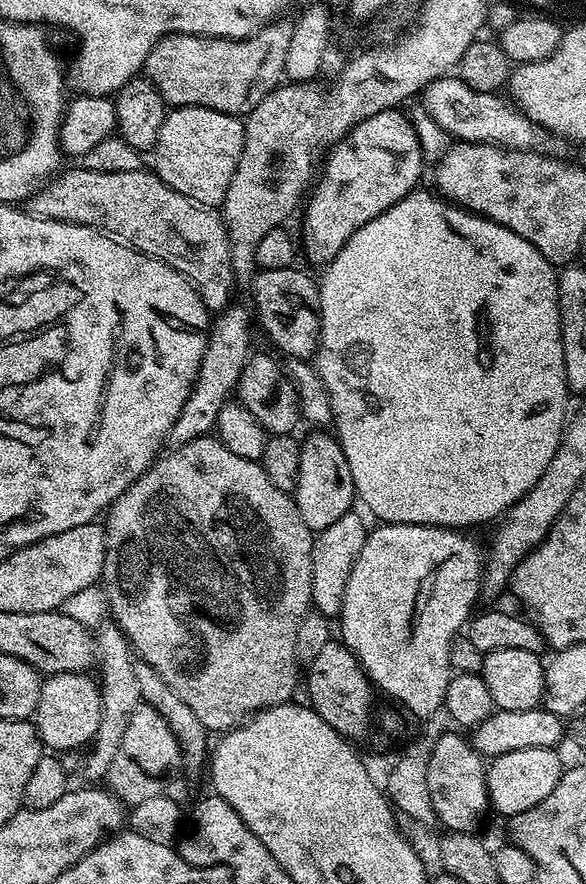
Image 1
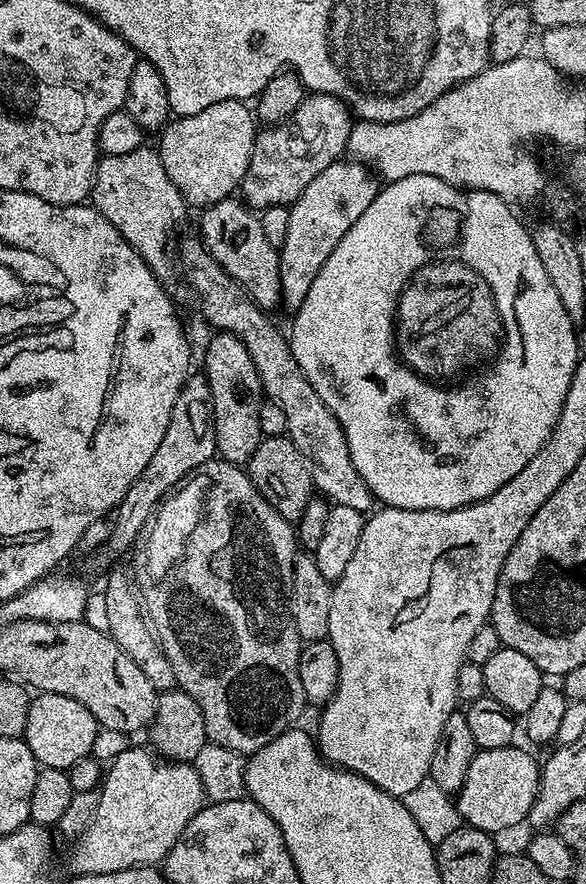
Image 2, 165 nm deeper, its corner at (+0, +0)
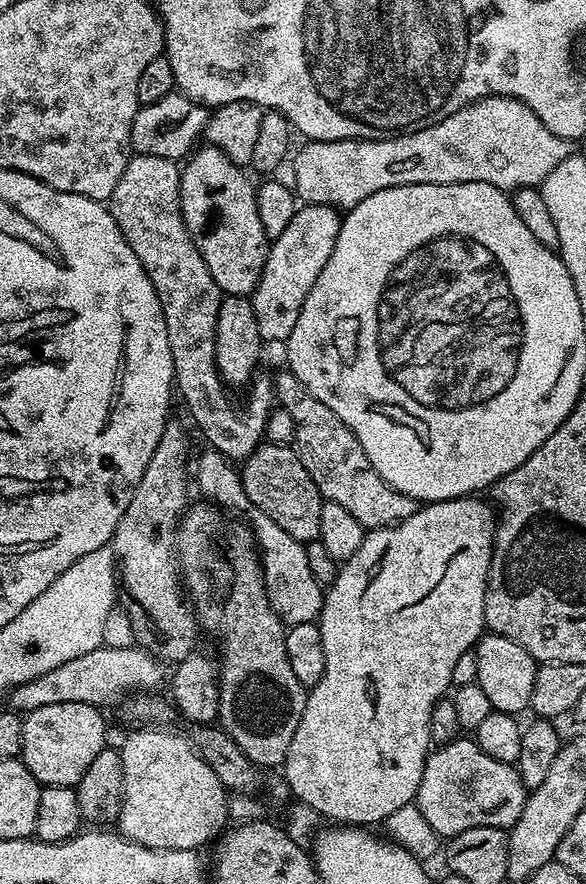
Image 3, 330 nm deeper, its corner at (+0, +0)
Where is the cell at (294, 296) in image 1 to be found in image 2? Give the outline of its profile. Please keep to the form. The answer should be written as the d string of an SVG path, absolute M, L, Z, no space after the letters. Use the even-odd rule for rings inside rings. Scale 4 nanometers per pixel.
M240 198L219 200L207 205L200 216L199 235L208 252L248 292L250 299L262 309L280 308L282 301L282 278L280 277L280 254L269 243L262 230L260 216Z

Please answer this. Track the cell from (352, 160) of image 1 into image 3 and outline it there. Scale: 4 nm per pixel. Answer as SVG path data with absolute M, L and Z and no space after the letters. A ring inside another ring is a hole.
M304 204L297 207L290 224L280 237L271 241L262 278L250 299L254 306L254 318L258 318L258 334L261 341L287 342L298 314L302 314L302 302L310 294L310 286L318 282L322 266L330 262L334 242L338 242L338 230L342 216L330 204Z

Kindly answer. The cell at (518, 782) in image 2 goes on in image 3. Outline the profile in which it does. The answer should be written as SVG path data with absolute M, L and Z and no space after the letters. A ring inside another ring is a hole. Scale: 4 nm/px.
M457 738L449 744L439 745L429 751L422 782L416 791L415 805L422 810L422 818L434 826L442 838L462 834L472 827L498 827L511 829L522 814L526 789L520 773L506 762L482 754L475 739Z

